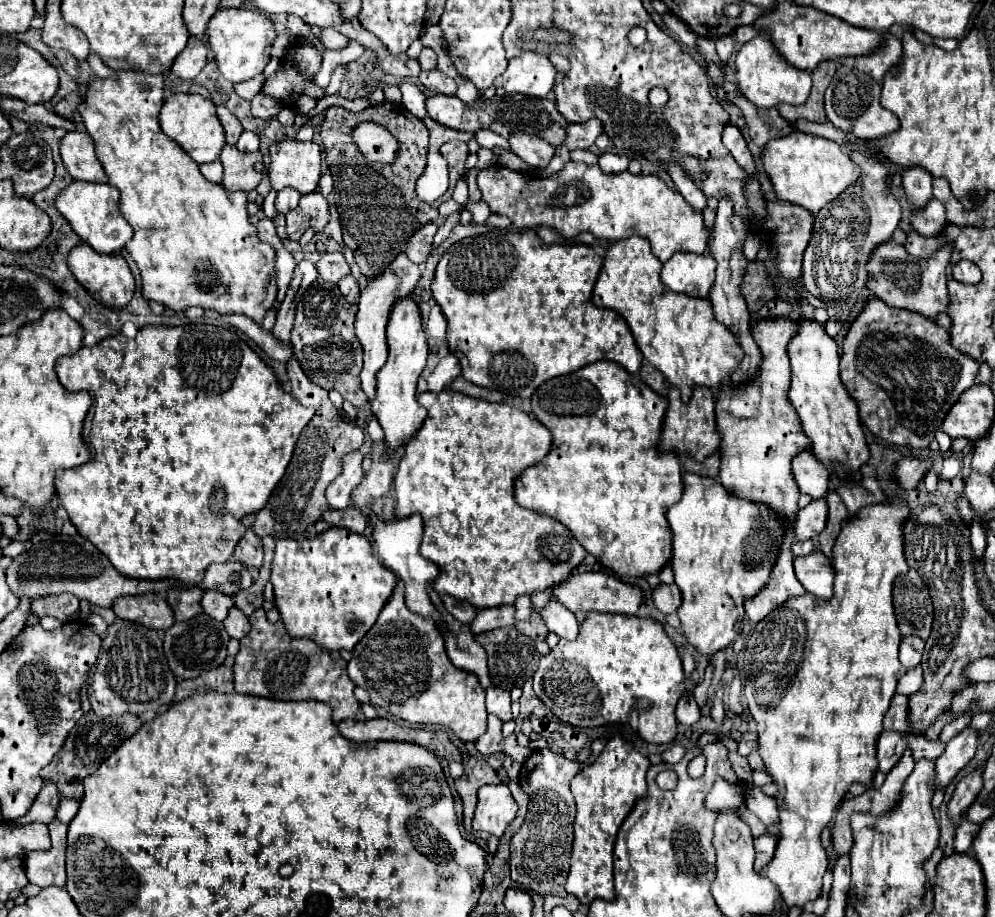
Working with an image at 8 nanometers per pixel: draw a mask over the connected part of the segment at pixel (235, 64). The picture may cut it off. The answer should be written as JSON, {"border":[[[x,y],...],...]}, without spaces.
{"border":[[[246,7],[224,9],[214,13],[214,17],[208,23],[206,35],[210,49],[216,53],[218,71],[230,83],[240,83],[262,73],[264,67],[268,65],[270,49],[276,39],[276,23],[274,19],[256,9],[246,9]]]}

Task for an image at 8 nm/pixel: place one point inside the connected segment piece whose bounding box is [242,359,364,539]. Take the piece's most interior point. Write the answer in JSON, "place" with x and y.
{"place":[298,502]}

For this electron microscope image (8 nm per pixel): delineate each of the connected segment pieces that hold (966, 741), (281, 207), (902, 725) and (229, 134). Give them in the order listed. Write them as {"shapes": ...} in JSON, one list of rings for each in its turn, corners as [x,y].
{"shapes":[[[[964,729],[946,743],[944,753],[934,761],[934,789],[944,789],[952,777],[974,757],[978,733]]],[[[292,187],[278,191],[278,197],[276,197],[278,213],[288,213],[292,207],[296,207],[298,199],[300,199],[300,193],[296,189],[292,189]]],[[[894,695],[890,709],[886,711],[884,717],[884,729],[892,729],[892,731],[908,731],[910,729],[910,709],[908,709],[908,697],[902,695]]],[[[224,105],[218,107],[218,119],[226,131],[226,143],[228,145],[236,145],[236,139],[240,137],[240,133],[244,131],[242,129],[242,123],[238,121],[238,117],[234,113],[230,113]]]]}

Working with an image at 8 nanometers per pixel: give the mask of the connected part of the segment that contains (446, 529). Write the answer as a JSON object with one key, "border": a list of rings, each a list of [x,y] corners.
{"border":[[[452,389],[420,393],[418,403],[426,407],[428,415],[406,445],[406,453],[394,477],[396,517],[404,519],[416,513],[422,517],[424,537],[420,553],[440,567],[434,589],[440,595],[452,595],[482,609],[512,605],[518,595],[546,591],[568,579],[570,571],[582,563],[586,549],[562,523],[536,511],[526,511],[514,501],[514,479],[550,451],[550,431],[505,401],[482,401]]]}

